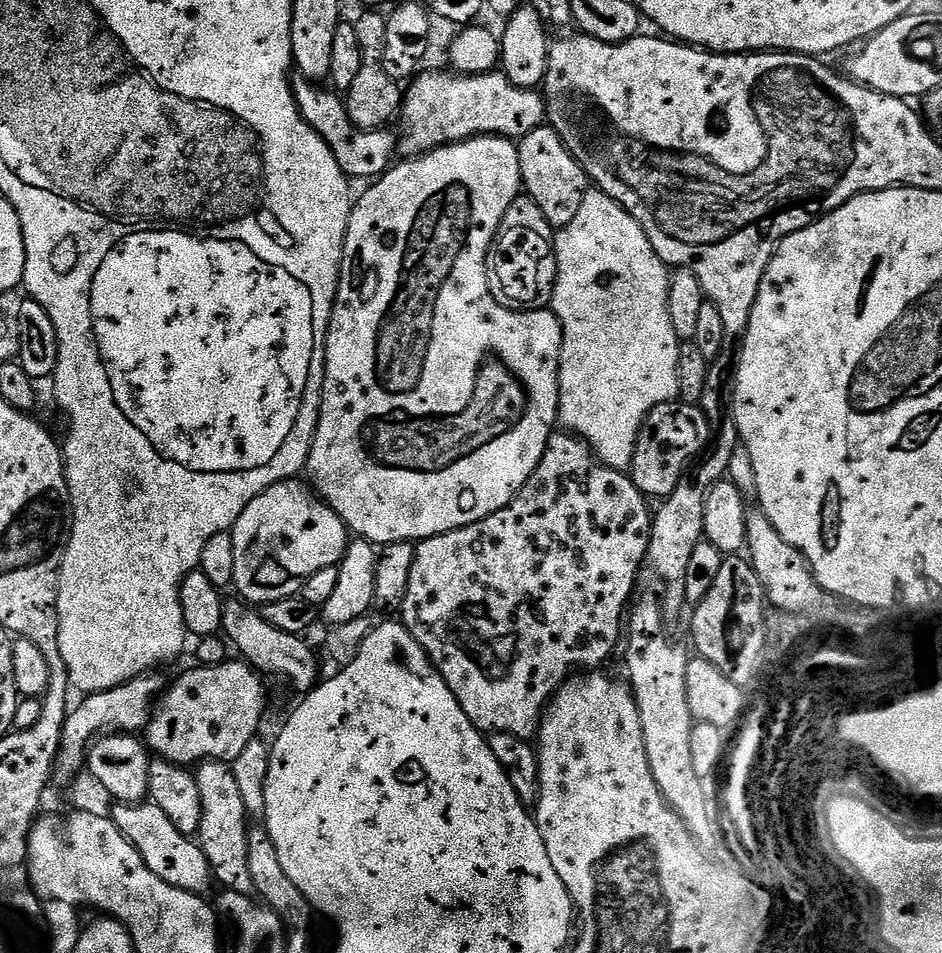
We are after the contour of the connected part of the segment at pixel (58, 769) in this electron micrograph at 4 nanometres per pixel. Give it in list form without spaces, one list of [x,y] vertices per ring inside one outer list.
[[[145,674],[105,692],[85,695],[80,705],[73,707],[65,718],[63,745],[55,763],[54,776],[58,781],[72,782],[85,767],[88,749],[101,734],[111,730],[116,734],[132,734],[147,723],[150,703],[165,691],[166,680],[157,674]]]

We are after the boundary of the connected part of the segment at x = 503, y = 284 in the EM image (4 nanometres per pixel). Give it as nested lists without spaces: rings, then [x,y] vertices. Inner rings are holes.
[[[521,194],[510,202],[492,247],[488,250],[488,285],[499,304],[515,312],[538,312],[552,302],[556,285],[556,241],[538,202]]]

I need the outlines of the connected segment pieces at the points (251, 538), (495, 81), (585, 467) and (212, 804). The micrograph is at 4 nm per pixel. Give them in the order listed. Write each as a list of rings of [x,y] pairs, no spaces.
[[[296,478],[283,480],[258,494],[230,529],[234,538],[232,582],[235,591],[253,605],[297,595],[310,574],[337,567],[350,543],[349,530],[340,515],[300,482]]]
[[[424,70],[407,85],[402,96],[402,111],[398,117],[398,125],[400,124],[398,152],[401,157],[422,156],[425,152],[433,152],[434,149],[447,144],[470,140],[473,136],[502,136],[513,142],[519,142],[526,134],[530,134],[545,123],[548,106],[543,95],[535,88],[514,86],[514,82],[510,82],[510,78],[504,75],[503,71],[493,70],[479,74],[448,72]]]
[[[556,430],[548,440],[548,448],[534,474],[530,474],[522,490],[507,506],[470,526],[438,534],[415,545],[416,557],[410,566],[402,623],[418,642],[418,646],[422,646],[422,650],[431,658],[432,665],[439,670],[446,686],[450,686],[458,706],[462,706],[466,718],[470,718],[474,727],[485,734],[505,732],[531,741],[539,729],[540,717],[544,715],[549,700],[555,696],[556,689],[561,688],[565,680],[577,670],[596,670],[603,665],[600,663],[615,650],[616,643],[619,640],[621,643],[622,625],[626,620],[626,609],[633,599],[632,591],[636,588],[636,576],[638,580],[644,558],[648,555],[648,543],[652,537],[652,518],[653,514],[647,510],[646,496],[638,490],[638,486],[634,486],[627,471],[607,468],[580,437],[573,436],[567,430]]]
[[[206,760],[195,769],[194,775],[198,782],[198,794],[202,794],[202,826],[198,833],[198,843],[210,862],[215,883],[221,884],[221,889],[252,896],[254,889],[250,878],[250,865],[246,859],[250,817],[246,810],[246,802],[242,802],[242,793],[238,791],[238,781],[234,778],[231,763],[223,760]]]

